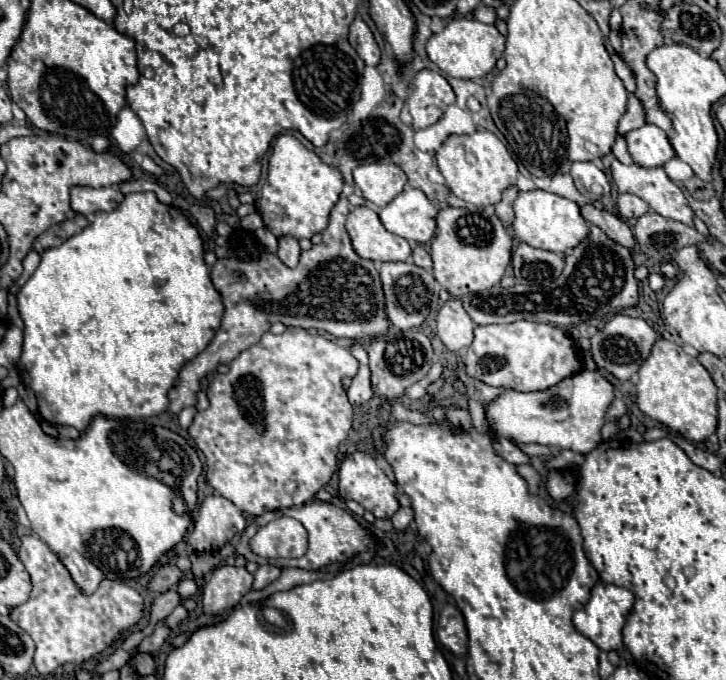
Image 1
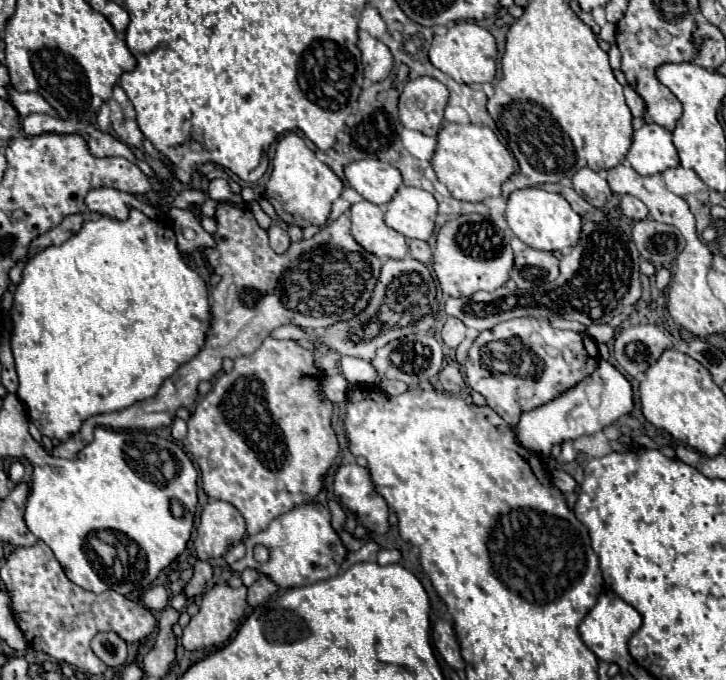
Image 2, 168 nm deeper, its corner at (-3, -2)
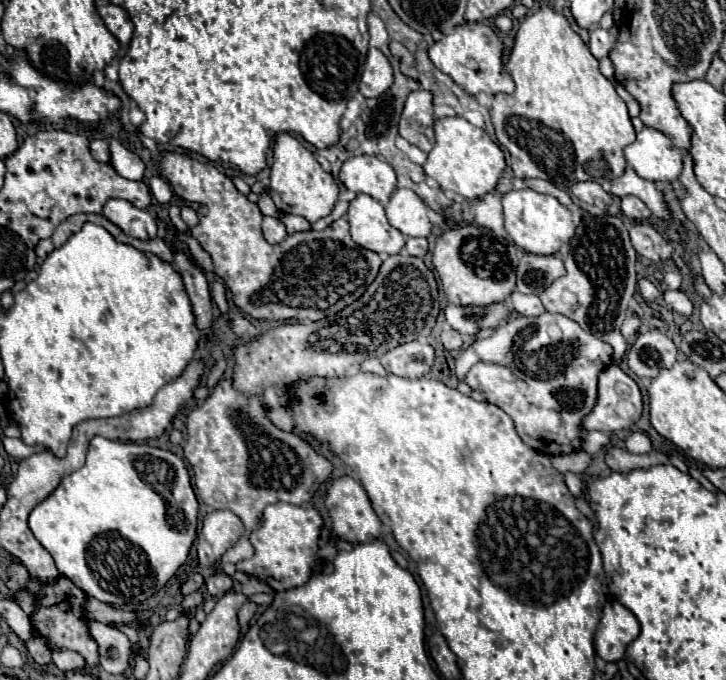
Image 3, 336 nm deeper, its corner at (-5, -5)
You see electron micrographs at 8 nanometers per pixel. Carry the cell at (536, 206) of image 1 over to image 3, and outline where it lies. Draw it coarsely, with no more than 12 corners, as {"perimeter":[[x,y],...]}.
{"perimeter":[[530,188],[502,198],[506,232],[526,252],[570,244],[572,212]]}

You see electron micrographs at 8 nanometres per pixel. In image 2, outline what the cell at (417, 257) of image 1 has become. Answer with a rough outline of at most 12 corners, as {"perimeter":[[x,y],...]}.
{"perimeter":[[408,239],[410,255],[422,263],[432,259],[426,241]]}

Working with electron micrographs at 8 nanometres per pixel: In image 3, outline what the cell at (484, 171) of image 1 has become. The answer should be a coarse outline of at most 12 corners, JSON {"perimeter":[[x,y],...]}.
{"perimeter":[[438,118],[424,164],[442,190],[492,192],[500,146],[468,120]]}

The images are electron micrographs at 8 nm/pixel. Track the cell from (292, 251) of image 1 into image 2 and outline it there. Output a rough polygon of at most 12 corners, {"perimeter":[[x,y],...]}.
{"perimeter":[[270,225],[268,239],[276,253],[284,253],[290,237],[278,225]]}

